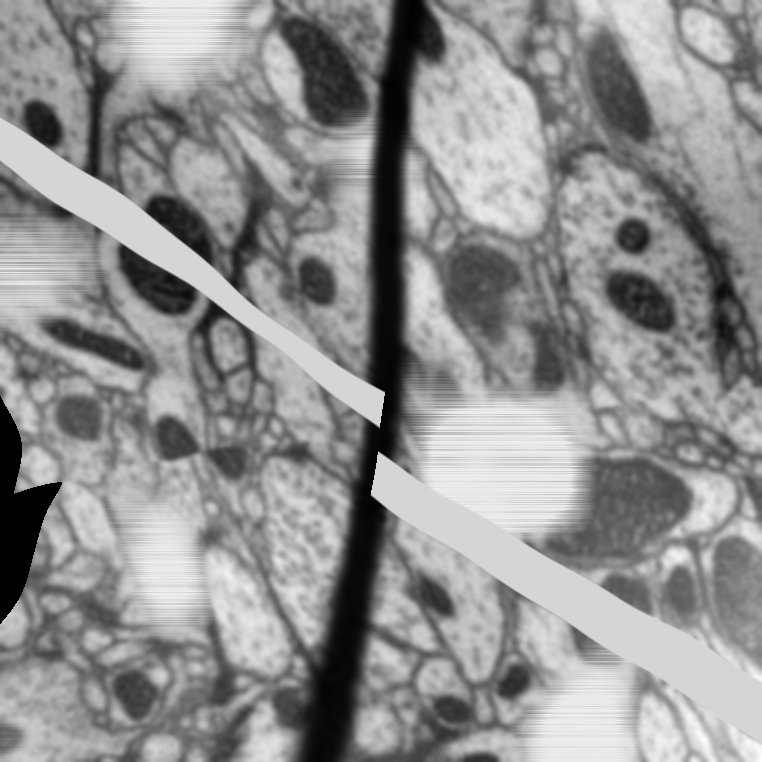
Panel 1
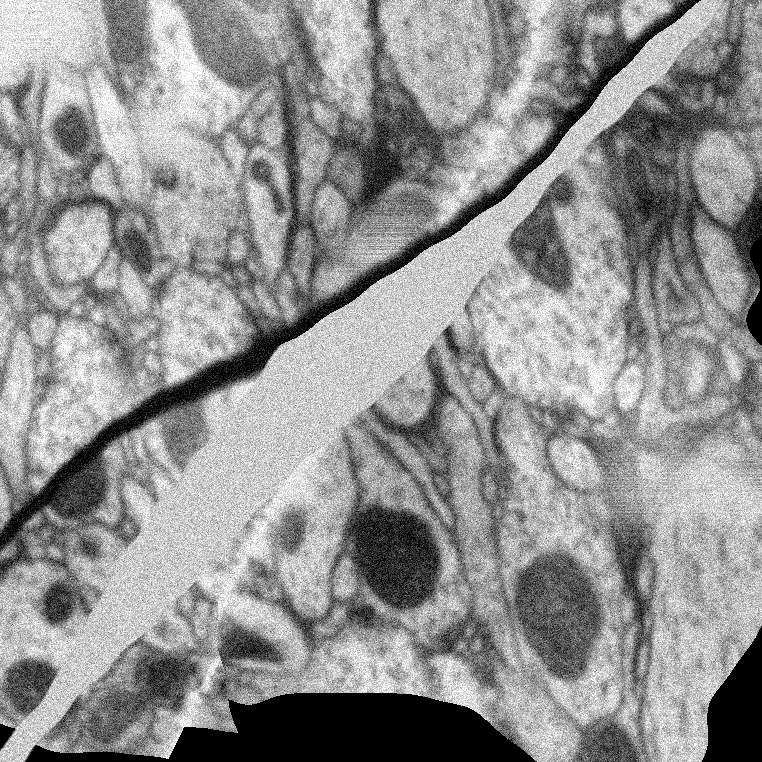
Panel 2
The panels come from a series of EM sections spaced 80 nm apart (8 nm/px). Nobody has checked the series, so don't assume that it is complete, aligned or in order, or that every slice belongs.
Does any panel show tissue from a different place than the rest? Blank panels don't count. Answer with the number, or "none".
none

